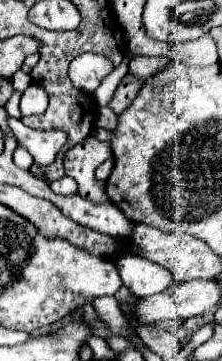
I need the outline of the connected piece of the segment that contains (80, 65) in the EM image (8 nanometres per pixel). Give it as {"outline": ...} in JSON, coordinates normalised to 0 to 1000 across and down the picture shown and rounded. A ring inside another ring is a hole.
{"outline":[[[378,147],[351,152],[324,175],[315,175],[315,219],[333,230],[342,247],[423,258],[432,241],[450,235],[450,224],[505,202],[514,180],[495,163],[477,163],[468,152],[423,152],[423,147]]]}

